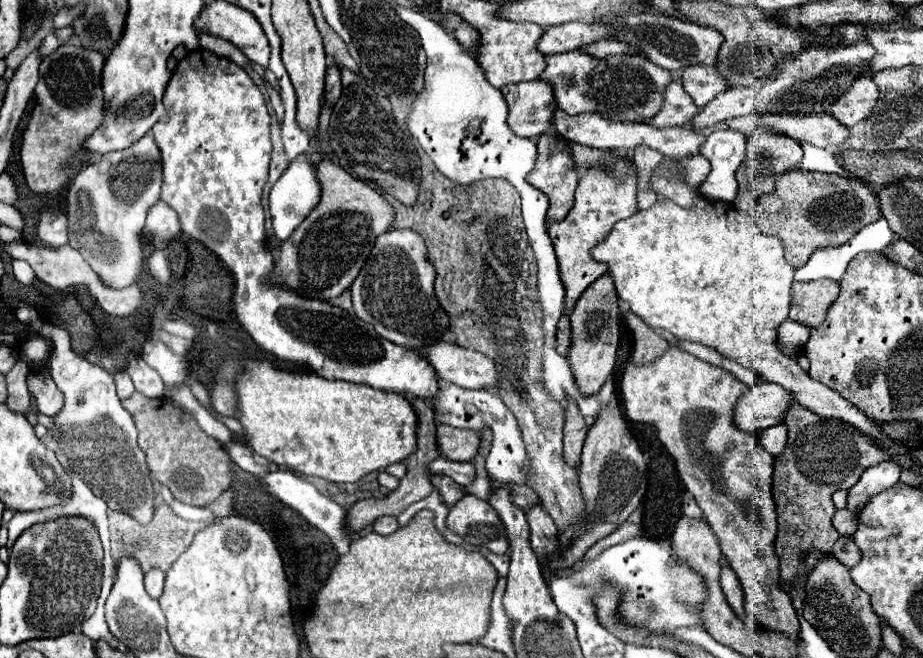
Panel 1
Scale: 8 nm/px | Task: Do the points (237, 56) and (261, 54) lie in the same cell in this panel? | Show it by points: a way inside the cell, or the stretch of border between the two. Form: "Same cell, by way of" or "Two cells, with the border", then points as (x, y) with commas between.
Two cells, with the border (195, 30), (204, 30), (231, 41), (248, 59)

